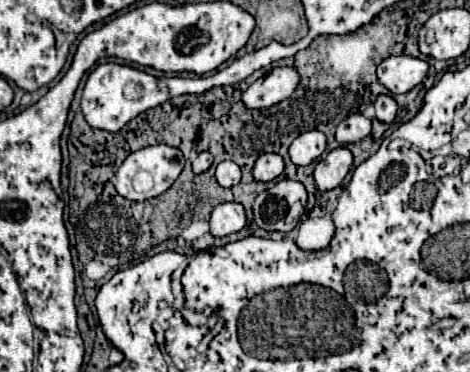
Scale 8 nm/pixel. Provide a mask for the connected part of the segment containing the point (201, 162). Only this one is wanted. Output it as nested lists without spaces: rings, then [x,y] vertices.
[[[201,151],[195,159],[193,159],[193,173],[203,173],[211,167],[213,163],[213,155],[209,151]]]

